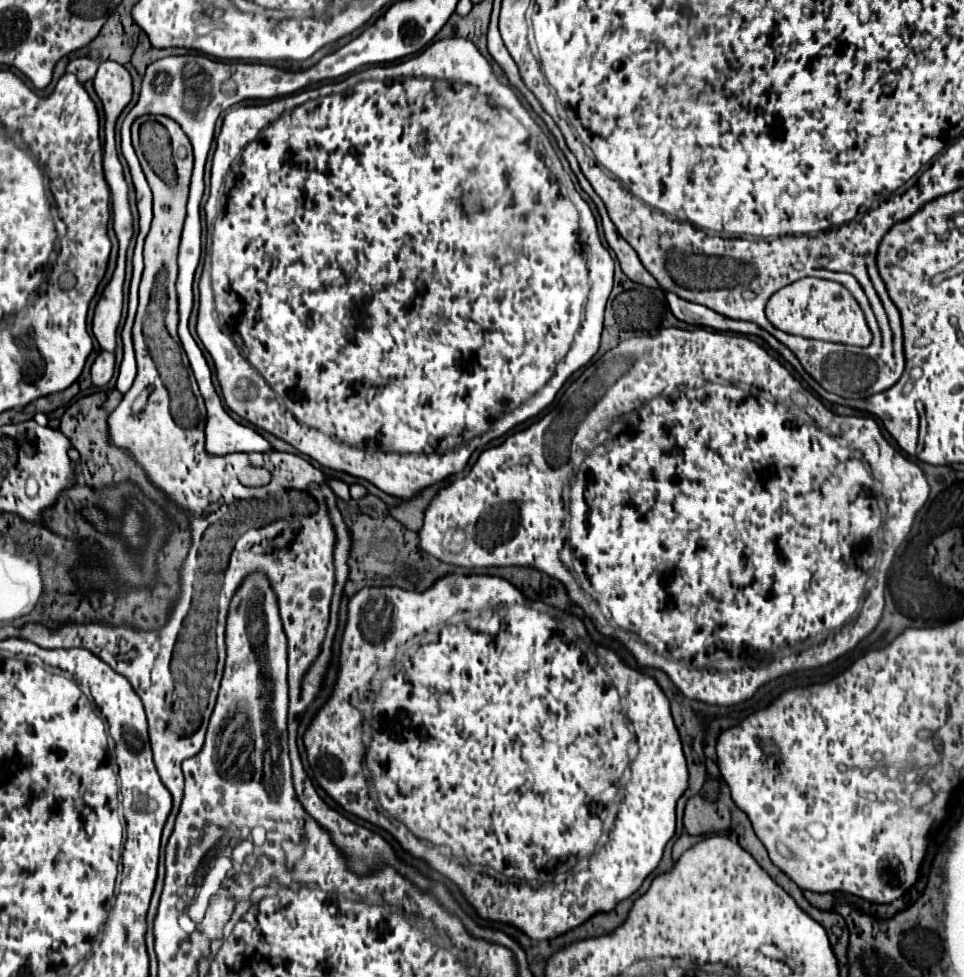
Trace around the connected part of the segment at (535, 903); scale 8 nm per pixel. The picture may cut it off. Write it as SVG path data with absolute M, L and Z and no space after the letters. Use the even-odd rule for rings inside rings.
M449 573L423 593L399 587L365 587L357 591L347 605L347 623L341 637L339 673L333 693L315 713L303 735L303 745L313 777L337 805L347 813L389 831L403 851L423 859L431 869L451 879L479 917L513 925L527 937L543 941L579 927L597 913L609 913L619 901L631 897L645 877L657 869L665 845L675 835L675 805L689 785L689 773L681 739L671 717L669 699L657 681L647 673L625 665L613 649L597 645L593 653L589 645L583 643L591 641L579 618L573 615L561 618L571 621L572 629L569 629L551 615L521 603L527 603L523 593L507 579L495 575ZM463 613L479 615L469 621L445 623L443 627L437 625ZM413 635L419 635L421 639L407 645ZM379 669L389 669L389 677L373 693L373 711L375 715L381 715L377 727L381 731L375 731L365 749L361 743L361 713L349 699L353 689L357 689L361 697L367 697L371 677ZM615 687L621 695L627 693L627 703L633 703L633 729L641 751L631 763L631 777L625 783L625 803L621 803L615 819L611 843L603 851L595 851L603 833L603 793L609 787L619 785L629 767L627 749L633 739ZM641 695L657 695L657 699L641 699ZM363 761L369 769L379 807L403 825L389 821L387 815L377 811L369 795L371 787L363 773ZM433 845L449 847L455 857L465 859L471 865L491 867L507 879L525 883L527 879L539 879L545 871L553 873L557 867L567 865L573 859L591 861L585 871L573 877L573 883L531 889L529 885L499 885L495 879L473 873L461 863L439 855Z

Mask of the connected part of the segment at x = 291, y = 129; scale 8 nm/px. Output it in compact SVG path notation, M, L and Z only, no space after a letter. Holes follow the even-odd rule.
M454 37L439 40L431 47L427 47L421 55L411 57L405 63L401 61L397 65L371 67L371 69L353 73L343 81L327 83L327 85L321 85L315 89L307 89L297 95L275 99L271 103L241 105L237 109L233 107L231 111L227 111L227 115L223 119L221 133L217 137L217 149L213 155L213 169L211 169L211 195L205 203L204 211L207 213L209 223L215 221L215 231L213 231L213 245L209 228L206 234L206 250L208 254L211 252L211 257L209 257L210 255L205 257L199 281L199 291L205 291L205 311L199 311L197 335L215 363L215 373L217 373L217 379L219 379L219 385L223 391L225 405L233 413L237 413L241 419L275 435L277 439L283 439L285 443L293 445L299 453L315 459L323 467L333 469L333 471L341 471L341 473L349 473L357 479L365 479L391 497L399 497L399 499L409 501L417 493L421 493L423 489L427 489L451 475L461 473L465 469L471 453L479 445L485 447L489 441L505 435L515 425L535 417L547 405L551 405L557 391L565 385L565 381L575 371L579 371L583 365L587 365L589 359L599 349L599 339L601 339L601 329L603 329L603 311L605 311L611 287L613 287L613 259L611 259L609 251L601 245L596 219L588 203L575 189L569 174L563 171L563 165L548 136L541 131L541 127L533 116L522 105L513 88L509 85L501 85L497 81L487 59L479 53L479 49L471 41L467 41L465 38ZM361 381L367 381L373 385L363 395L357 393Z

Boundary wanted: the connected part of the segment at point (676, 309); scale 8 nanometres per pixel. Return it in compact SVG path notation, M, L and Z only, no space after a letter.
M667 295L667 303L673 311L673 315L679 321L685 321L689 325L701 325L701 327L711 327L715 331L731 331L731 333L741 333L741 335L757 335L761 339L771 339L771 335L763 329L759 329L755 323L745 323L745 321L735 321L735 319L727 319L723 315L717 315L715 311L679 299L677 295Z

